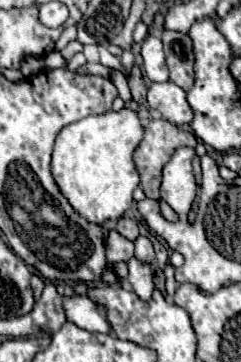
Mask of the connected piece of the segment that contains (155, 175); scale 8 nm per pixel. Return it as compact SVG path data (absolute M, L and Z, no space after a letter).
M150 119L150 123L144 127L144 139L140 141L136 153L134 153L134 163L136 163L136 169L140 173L140 187L144 189L146 197L150 199L156 199L160 201L160 209L162 209L162 215L168 219L168 221L178 221L178 215L174 213L174 209L170 205L166 205L162 199L160 199L160 181L162 181L162 167L168 163L170 155L174 153L176 147L180 145L188 145L188 147L196 147L196 137L192 131L184 131L180 129L178 125L166 121L166 119Z

